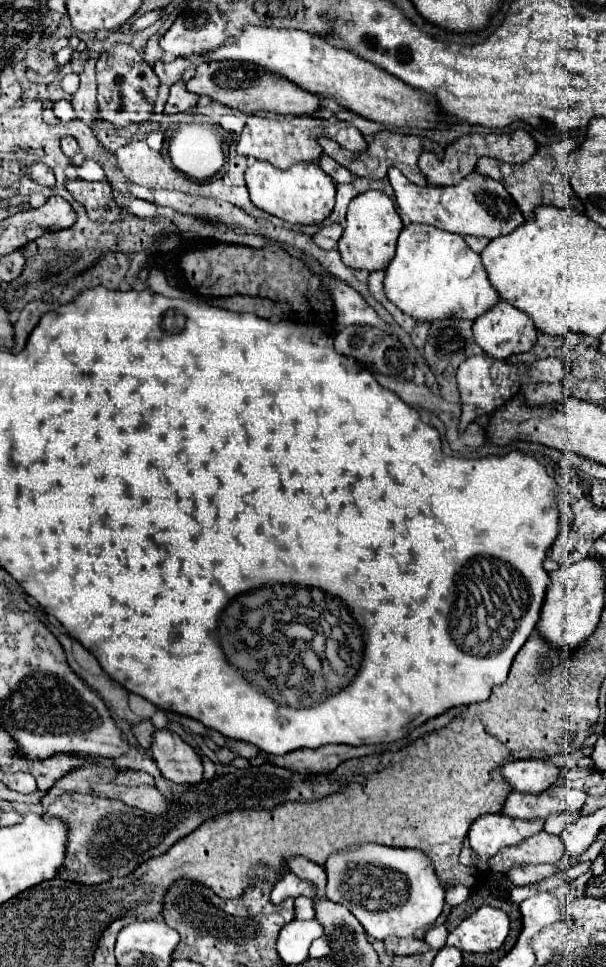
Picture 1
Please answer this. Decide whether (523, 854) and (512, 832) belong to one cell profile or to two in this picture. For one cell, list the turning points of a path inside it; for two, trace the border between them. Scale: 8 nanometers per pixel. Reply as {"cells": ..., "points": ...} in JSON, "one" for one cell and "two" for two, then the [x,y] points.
{"cells":"two","points":[[487,866],[489,859],[500,850],[520,845],[520,842],[541,832],[543,829]]}

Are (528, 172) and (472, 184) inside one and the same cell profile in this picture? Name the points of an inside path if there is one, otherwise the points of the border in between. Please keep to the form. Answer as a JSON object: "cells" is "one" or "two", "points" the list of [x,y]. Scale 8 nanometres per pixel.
{"cells":"two","points":[[476,170],[480,174],[493,178],[504,185],[504,188],[506,188],[510,196],[520,207],[525,221]]}

